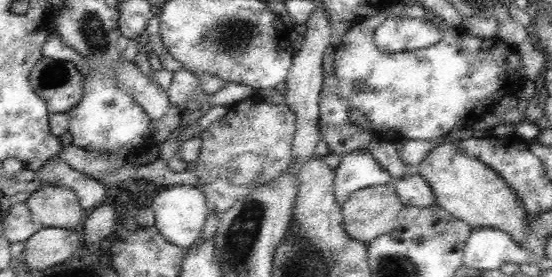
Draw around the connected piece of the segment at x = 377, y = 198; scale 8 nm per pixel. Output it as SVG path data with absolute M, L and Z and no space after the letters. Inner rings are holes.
M395 178L387 184L355 191L342 204L342 219L347 234L355 240L370 243L377 236L390 233L396 225L399 211L404 207L396 191Z

